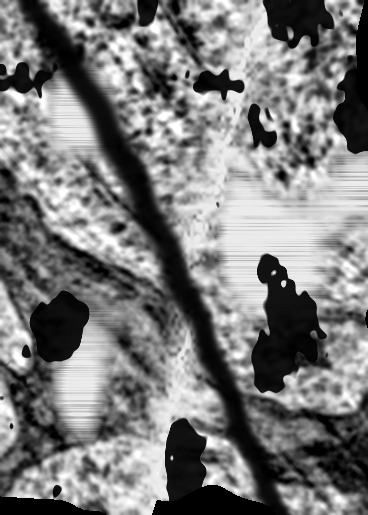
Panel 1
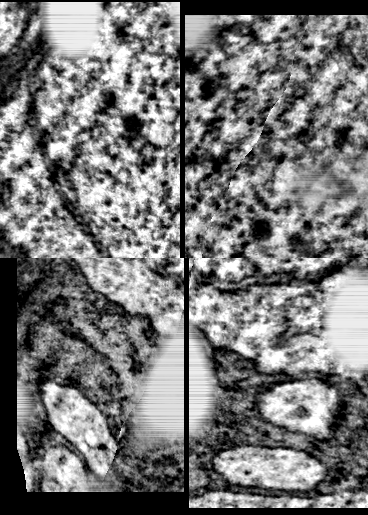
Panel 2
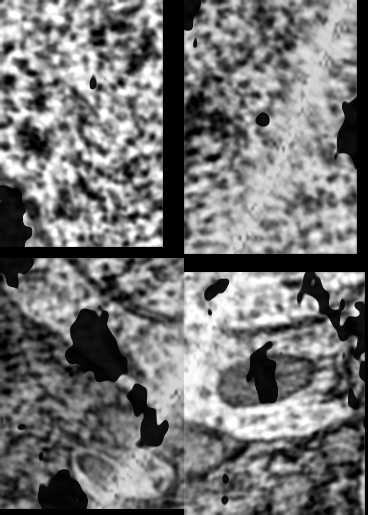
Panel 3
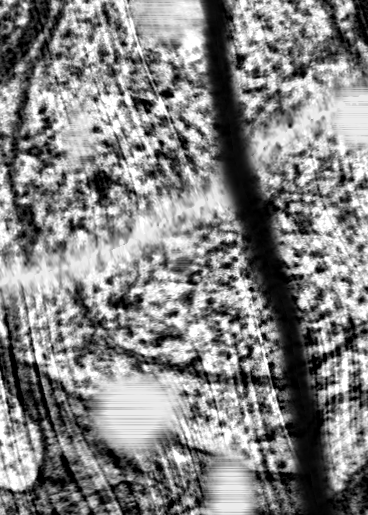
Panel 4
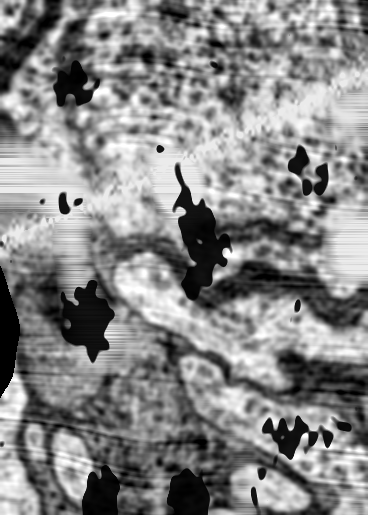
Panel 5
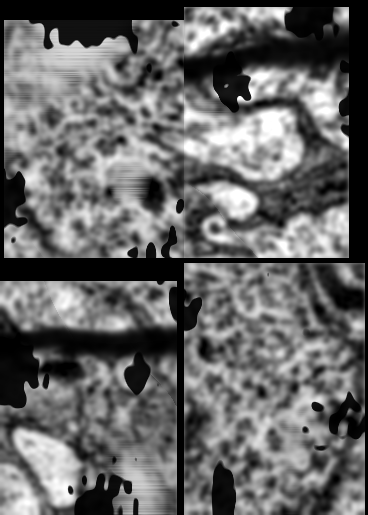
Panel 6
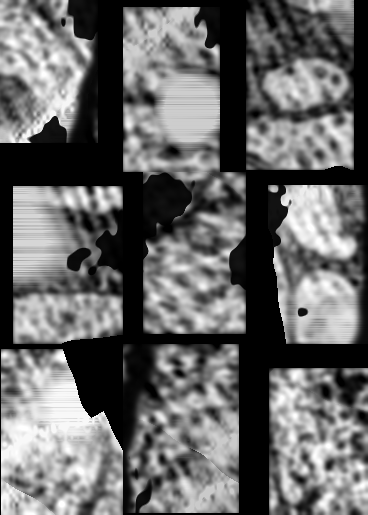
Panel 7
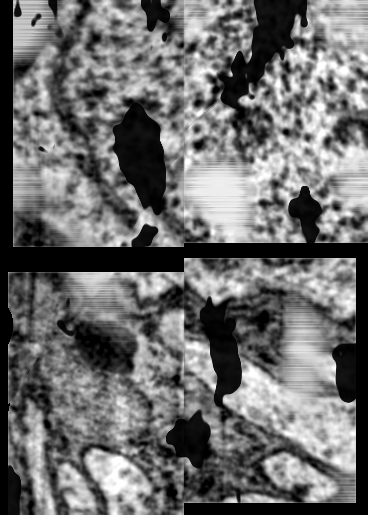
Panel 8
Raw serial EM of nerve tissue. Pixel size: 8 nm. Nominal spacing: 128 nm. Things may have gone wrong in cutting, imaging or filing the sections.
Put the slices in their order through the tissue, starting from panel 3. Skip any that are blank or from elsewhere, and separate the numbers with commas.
3, 4, 7, 1, 2, 6, 8, 5

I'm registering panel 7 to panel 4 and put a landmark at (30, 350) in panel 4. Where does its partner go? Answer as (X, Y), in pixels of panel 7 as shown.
(2, 72)

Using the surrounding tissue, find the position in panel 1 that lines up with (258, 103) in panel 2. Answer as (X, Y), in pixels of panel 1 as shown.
(217, 55)

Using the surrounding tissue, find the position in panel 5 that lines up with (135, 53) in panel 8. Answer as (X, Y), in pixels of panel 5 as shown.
(135, 31)

